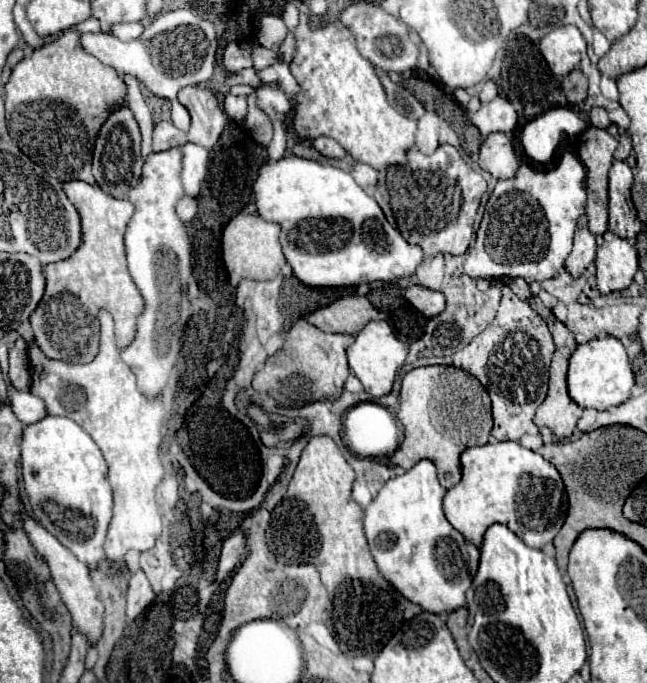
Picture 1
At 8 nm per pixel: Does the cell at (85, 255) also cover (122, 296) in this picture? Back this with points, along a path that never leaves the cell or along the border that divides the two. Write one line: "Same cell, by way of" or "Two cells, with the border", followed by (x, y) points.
Same cell, by way of (108, 269)

